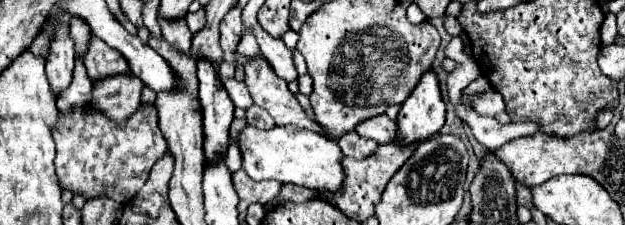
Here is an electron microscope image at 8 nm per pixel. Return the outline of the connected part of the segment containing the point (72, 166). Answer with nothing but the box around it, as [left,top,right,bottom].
[54,104,168,204]

